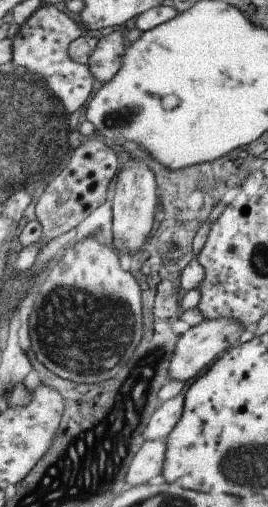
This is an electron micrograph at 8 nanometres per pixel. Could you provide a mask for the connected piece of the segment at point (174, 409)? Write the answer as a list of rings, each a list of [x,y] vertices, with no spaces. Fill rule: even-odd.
[[[178,394],[175,397],[163,401],[162,404],[152,413],[148,426],[144,429],[143,437],[146,441],[153,441],[156,439],[164,440],[178,420],[180,420],[185,397]]]

